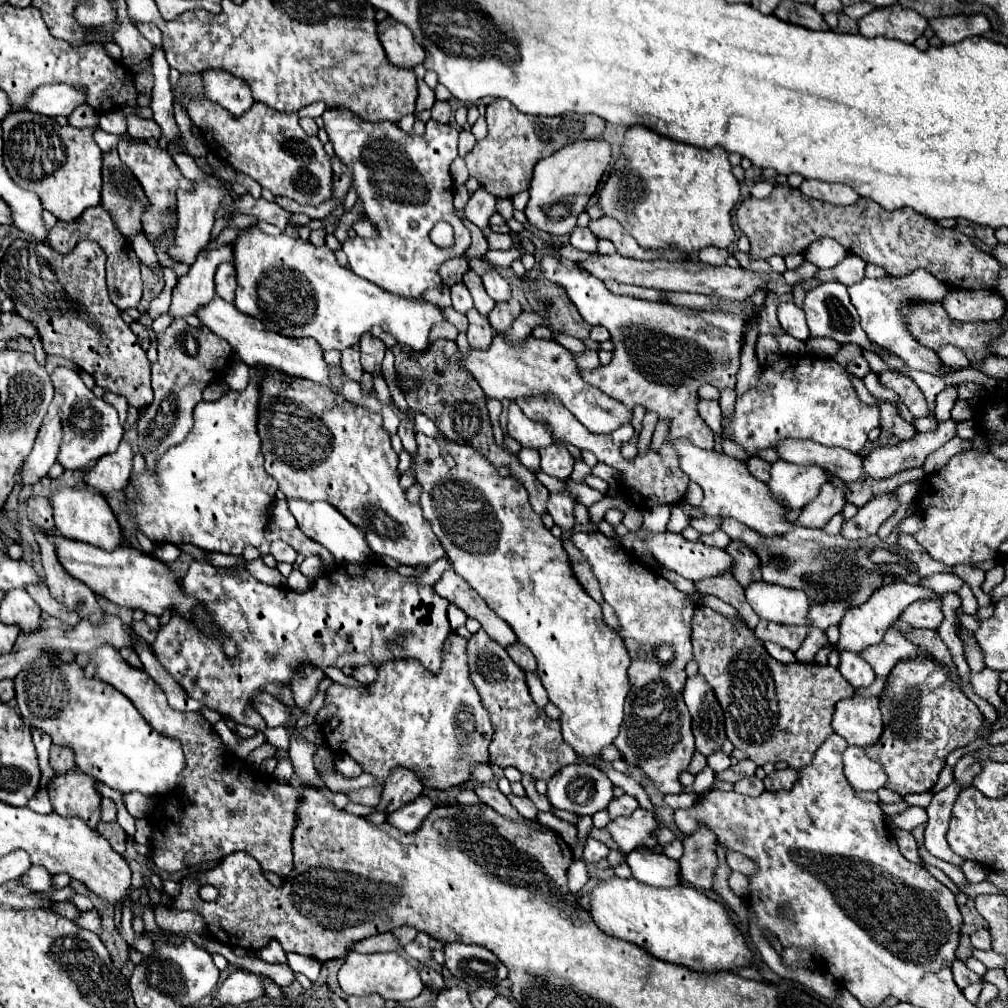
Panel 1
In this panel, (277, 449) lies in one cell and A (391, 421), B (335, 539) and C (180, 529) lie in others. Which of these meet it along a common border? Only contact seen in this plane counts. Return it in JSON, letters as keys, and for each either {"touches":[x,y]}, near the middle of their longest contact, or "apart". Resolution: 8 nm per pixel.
{"A":{"touches":[384,427]},"B":{"touches":[342,515]},"C":{"touches":[257,425]}}

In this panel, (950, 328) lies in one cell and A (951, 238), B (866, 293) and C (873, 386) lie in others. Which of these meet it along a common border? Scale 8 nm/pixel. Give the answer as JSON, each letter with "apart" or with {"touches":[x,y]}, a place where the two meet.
{"A":"apart","B":{"touches":[908,329]},"C":"apart"}

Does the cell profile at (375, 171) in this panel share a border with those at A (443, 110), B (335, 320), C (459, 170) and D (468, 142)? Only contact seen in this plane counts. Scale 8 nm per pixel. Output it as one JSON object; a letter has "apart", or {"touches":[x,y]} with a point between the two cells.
{"A":{"touches":[439,121]},"B":{"touches":[380,287]},"C":{"touches":[450,173]},"D":{"touches":[457,143]}}

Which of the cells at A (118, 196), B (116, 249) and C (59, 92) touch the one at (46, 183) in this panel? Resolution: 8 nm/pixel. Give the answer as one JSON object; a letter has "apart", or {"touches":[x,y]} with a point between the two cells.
{"A":{"touches":[101,179]},"B":{"touches":[79,215]},"C":{"touches":[39,113]}}

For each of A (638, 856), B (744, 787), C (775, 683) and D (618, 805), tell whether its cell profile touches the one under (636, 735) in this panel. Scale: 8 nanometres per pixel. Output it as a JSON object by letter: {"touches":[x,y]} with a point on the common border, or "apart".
{"A":"apart","B":"apart","C":{"touches":[691,631]},"D":"apart"}

